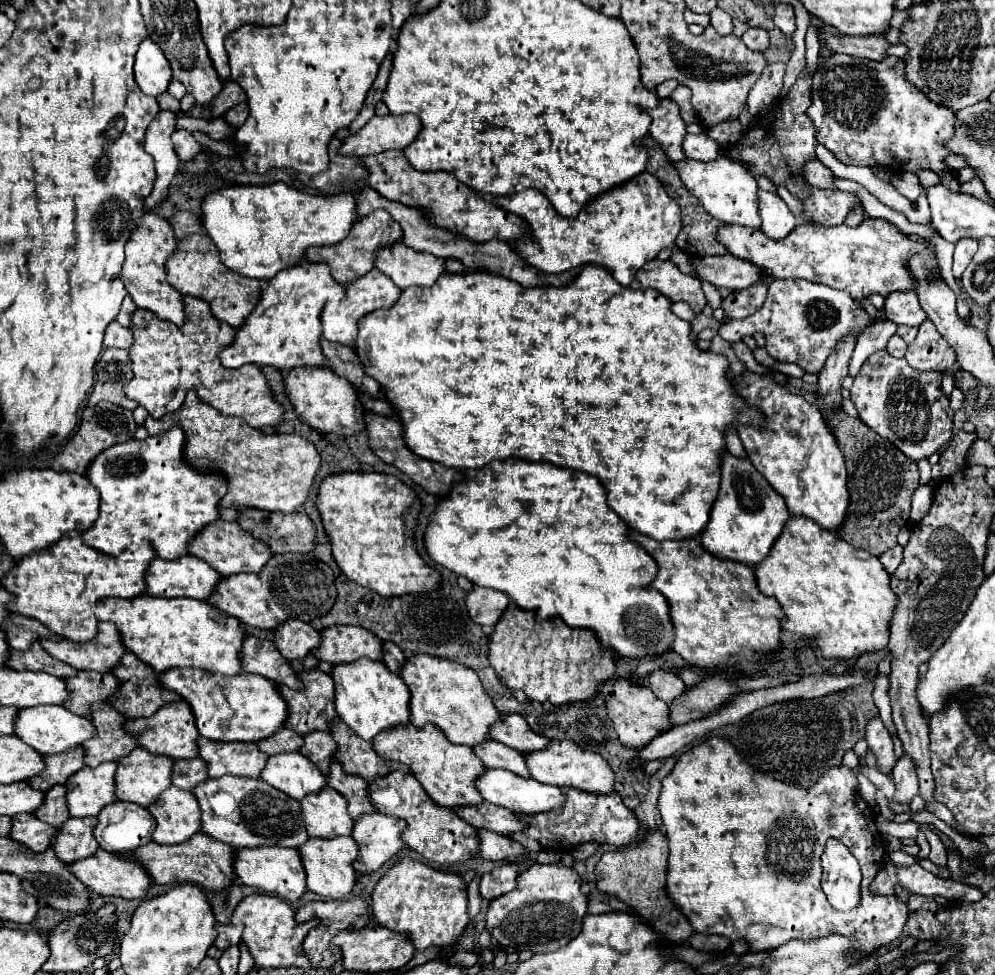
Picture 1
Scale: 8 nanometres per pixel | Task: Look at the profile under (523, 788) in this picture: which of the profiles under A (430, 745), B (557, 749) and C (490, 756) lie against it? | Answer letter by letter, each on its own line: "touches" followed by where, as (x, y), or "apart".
A: touches (476, 788)
B: touches (545, 783)
C: touches (509, 770)

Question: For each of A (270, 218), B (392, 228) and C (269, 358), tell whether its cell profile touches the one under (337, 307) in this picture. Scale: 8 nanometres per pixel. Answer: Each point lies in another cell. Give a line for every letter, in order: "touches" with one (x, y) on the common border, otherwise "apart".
A: apart
B: touches (358, 276)
C: touches (324, 306)

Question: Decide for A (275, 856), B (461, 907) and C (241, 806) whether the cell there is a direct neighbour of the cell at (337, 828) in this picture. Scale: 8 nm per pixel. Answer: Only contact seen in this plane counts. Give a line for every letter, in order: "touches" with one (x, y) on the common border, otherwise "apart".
A: apart
B: apart
C: touches (302, 819)

